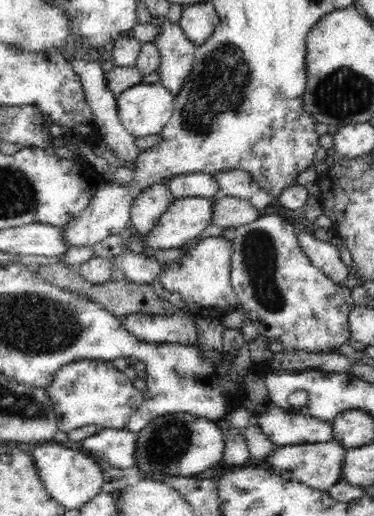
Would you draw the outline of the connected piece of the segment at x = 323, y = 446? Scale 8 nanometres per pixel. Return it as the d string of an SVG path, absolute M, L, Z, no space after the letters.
M336 440L315 444L292 444L276 446L266 457L273 471L289 471L293 480L319 491L329 491L333 485L341 481L343 461L346 449Z

